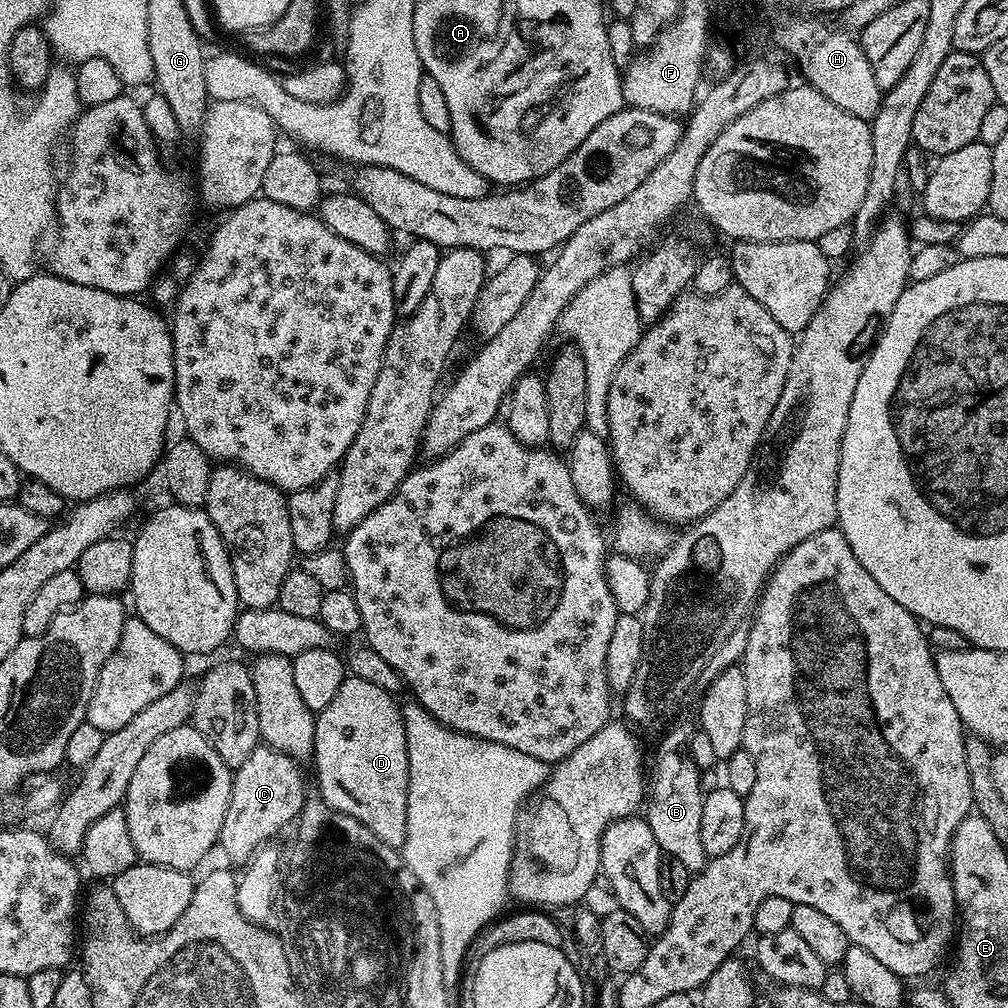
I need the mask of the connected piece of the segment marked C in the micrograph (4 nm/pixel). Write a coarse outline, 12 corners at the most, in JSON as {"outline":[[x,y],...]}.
{"outline":[[257,746],[232,773],[219,851],[236,864],[303,810],[301,761]]}

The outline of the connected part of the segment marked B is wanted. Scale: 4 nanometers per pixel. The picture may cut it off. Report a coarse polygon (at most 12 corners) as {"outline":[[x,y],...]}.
{"outline":[[680,720],[650,764],[646,819],[693,874],[702,850],[702,769]]}

